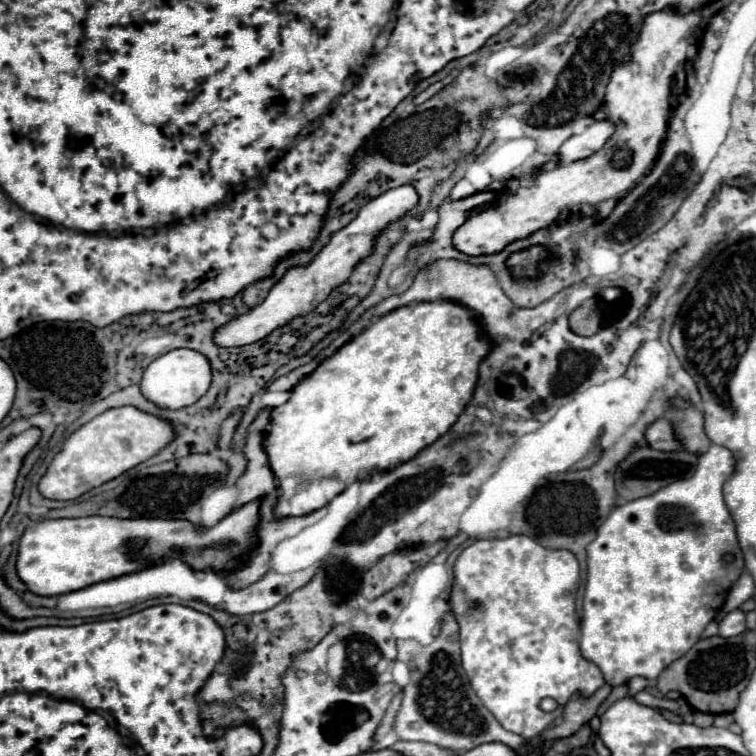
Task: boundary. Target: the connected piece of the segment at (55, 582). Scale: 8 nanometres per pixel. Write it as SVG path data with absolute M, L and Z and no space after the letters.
M251 501L227 517L223 517L217 525L197 531L189 521L167 521L167 519L129 519L121 521L115 517L79 517L79 519L43 519L33 527L27 527L19 539L17 553L17 575L29 587L31 593L37 595L63 595L71 591L79 591L99 581L107 581L113 577L121 577L125 573L135 573L137 569L147 569L161 561L161 557L181 557L193 569L233 569L245 559L247 551L257 543L255 527L259 523L259 501Z

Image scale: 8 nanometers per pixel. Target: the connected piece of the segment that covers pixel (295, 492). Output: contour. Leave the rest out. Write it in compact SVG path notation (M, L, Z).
M423 301L423 303L411 303L399 309L393 309L391 313L383 315L381 319L377 319L373 325L369 325L365 331L361 331L357 337L353 337L351 341L347 341L335 355L331 355L329 359L321 361L321 365L307 377L303 377L293 389L291 389L291 397L287 403L283 403L281 407L275 407L269 415L269 435L267 435L267 443L265 443L265 453L269 459L269 467L275 475L277 487L281 489L281 497L273 509L277 519L283 517L301 517L301 515L309 515L321 507L325 507L335 495L339 495L347 485L351 485L353 481L359 479L361 471L383 471L383 469L393 469L409 459L413 459L423 447L431 445L433 441L437 441L441 435L445 435L449 431L449 427L457 421L459 413L465 409L465 405L469 403L469 399L473 397L475 385L477 385L477 369L481 359L489 353L491 345L487 343L487 339L481 339L483 333L479 331L479 325L475 323L475 319L471 317L471 313L455 303L455 301Z

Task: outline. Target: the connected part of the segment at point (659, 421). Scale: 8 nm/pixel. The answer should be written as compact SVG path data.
M661 415L657 417L645 431L645 441L653 447L653 449L661 449L661 451L679 451L681 445L677 445L677 439L673 437L673 425L669 421L669 417Z

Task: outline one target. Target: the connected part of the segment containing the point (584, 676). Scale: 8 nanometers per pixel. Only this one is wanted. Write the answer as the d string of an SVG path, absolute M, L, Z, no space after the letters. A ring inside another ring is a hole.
M509 535L505 539L479 539L473 545L469 545L467 549L461 551L461 555L457 557L455 565L453 565L453 587L449 593L449 605L453 611L453 617L459 625L459 641L461 641L461 661L463 661L463 669L471 681L473 691L477 693L477 697L481 699L481 703L493 713L493 717L511 733L521 735L525 741L535 739L537 735L541 735L545 729L553 727L561 715L563 715L563 705L571 699L571 695L575 693L583 693L583 695L591 695L595 693L605 681L603 681L603 673L599 671L597 665L593 665L591 661L583 659L581 651L579 651L579 621L577 621L577 613L575 613L575 597L577 597L577 583L579 583L579 561L577 557L567 551L567 549L547 549L541 543L537 543L531 537L525 535ZM545 697L553 697L559 707L551 713L541 711L539 703Z

